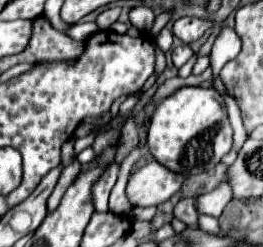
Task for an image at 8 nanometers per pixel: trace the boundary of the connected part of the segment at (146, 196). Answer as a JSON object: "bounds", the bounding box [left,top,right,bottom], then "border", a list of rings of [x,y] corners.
{"bounds":[127,161,185,207],"border":[[[151,161],[131,175],[127,197],[135,207],[161,205],[181,189],[183,181],[185,177],[181,177],[181,173],[173,173],[171,169],[165,169],[165,165]]]}

